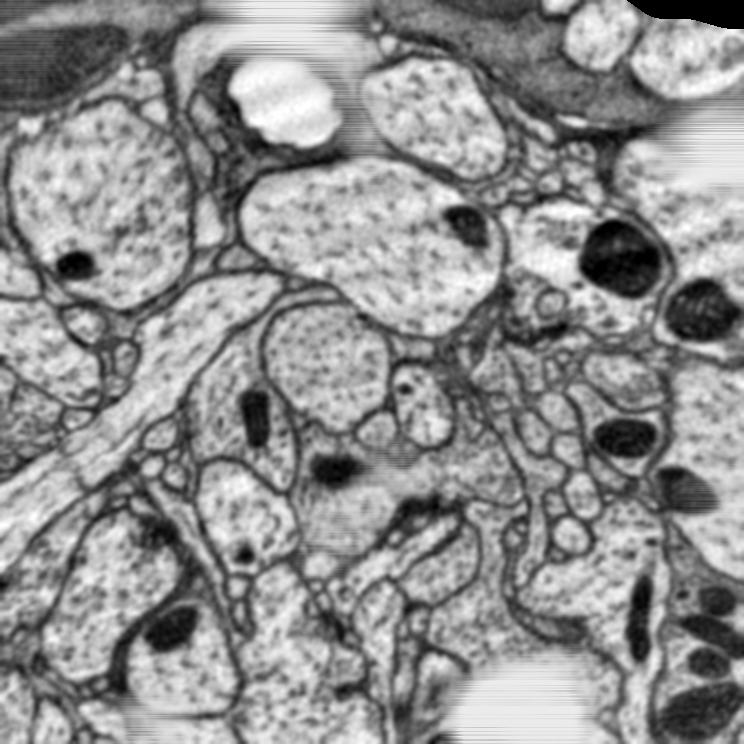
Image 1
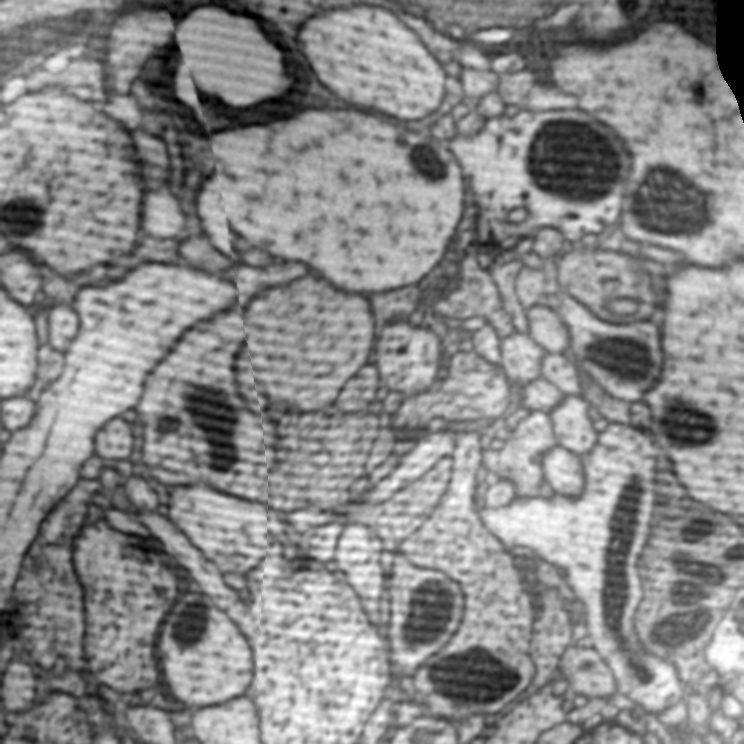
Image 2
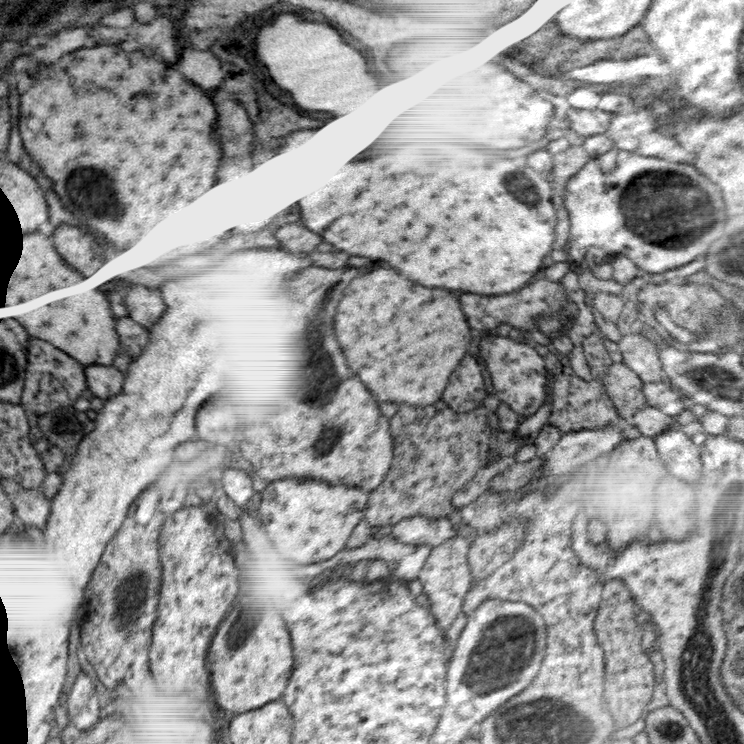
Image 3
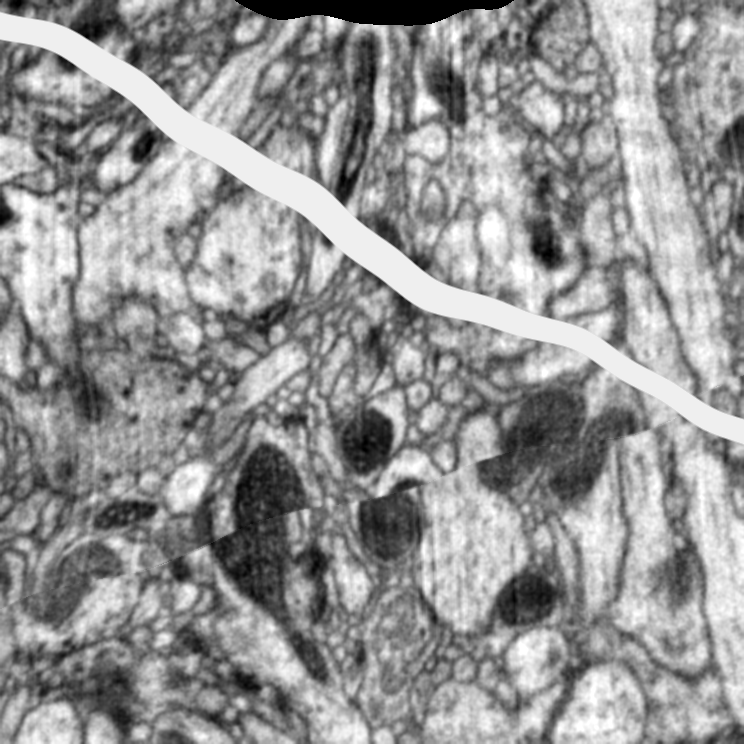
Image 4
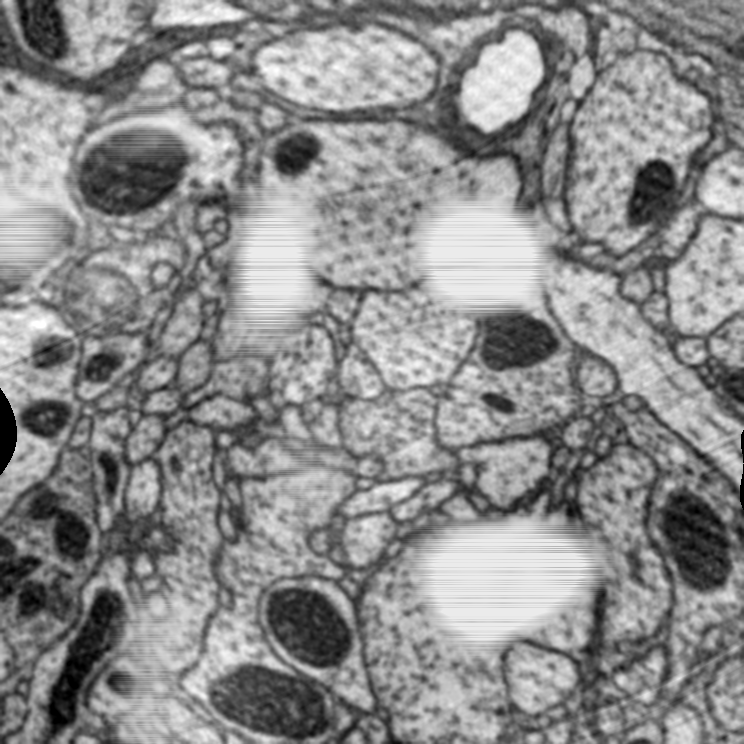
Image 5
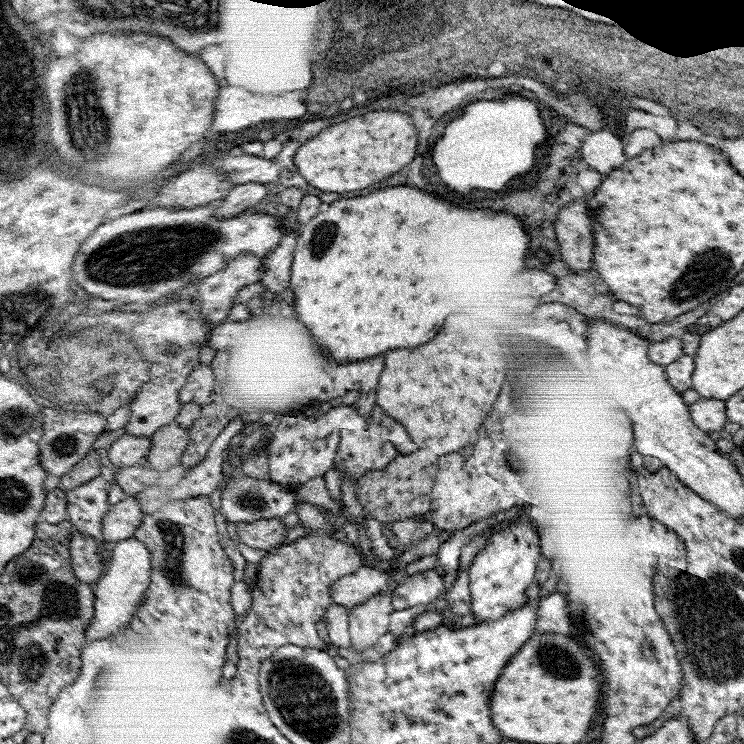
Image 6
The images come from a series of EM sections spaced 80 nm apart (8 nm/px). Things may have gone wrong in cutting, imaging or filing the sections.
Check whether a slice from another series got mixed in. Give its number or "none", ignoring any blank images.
4

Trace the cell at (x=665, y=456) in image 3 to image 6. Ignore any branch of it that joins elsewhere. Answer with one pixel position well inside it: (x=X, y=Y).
(x=121, y=520)

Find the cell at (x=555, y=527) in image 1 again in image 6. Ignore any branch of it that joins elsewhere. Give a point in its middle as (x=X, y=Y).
(x=116, y=594)

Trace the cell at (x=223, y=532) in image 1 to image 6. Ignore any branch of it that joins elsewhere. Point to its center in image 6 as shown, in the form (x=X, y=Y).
(x=508, y=558)

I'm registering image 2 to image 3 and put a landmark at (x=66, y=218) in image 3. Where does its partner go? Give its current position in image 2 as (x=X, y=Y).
(x=11, y=246)

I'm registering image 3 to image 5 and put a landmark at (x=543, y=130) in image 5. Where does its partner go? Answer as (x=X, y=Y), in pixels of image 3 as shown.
(x=268, y=116)

